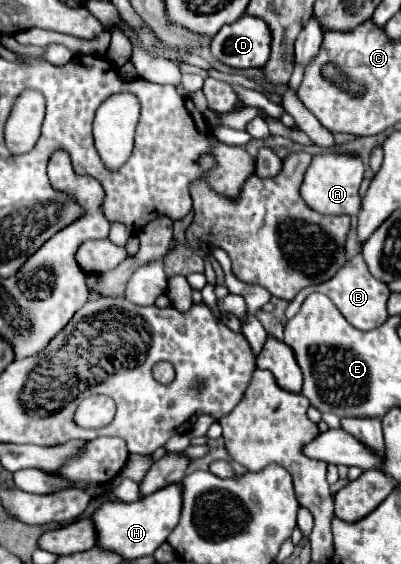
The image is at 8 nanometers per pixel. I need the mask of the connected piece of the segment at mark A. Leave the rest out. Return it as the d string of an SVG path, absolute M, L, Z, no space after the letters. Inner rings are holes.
M316 155L306 171L304 183L300 187L300 195L314 209L316 213L324 215L350 215L354 217L354 211L360 209L360 183L364 177L364 167L358 157L352 155Z

